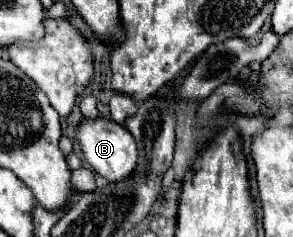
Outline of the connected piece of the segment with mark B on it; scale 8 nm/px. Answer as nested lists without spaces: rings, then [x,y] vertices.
[[[84,117],[76,127],[76,141],[82,151],[82,159],[106,181],[122,181],[132,173],[132,167],[136,167],[136,157],[138,157],[136,141],[124,125],[118,125],[104,117],[96,119]]]

